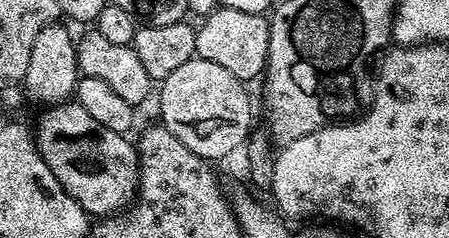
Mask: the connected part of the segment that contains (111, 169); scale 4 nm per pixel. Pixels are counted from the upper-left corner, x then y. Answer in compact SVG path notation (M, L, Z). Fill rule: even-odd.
M75 100L53 104L38 122L35 122L37 147L47 160L47 168L55 172L55 180L63 184L66 192L73 197L90 216L117 216L136 199L141 177L141 167L137 161L137 148L126 135L103 128L99 120L94 120Z

